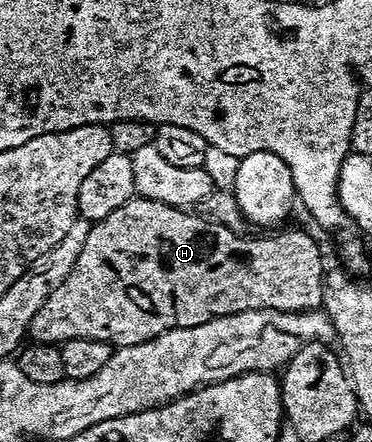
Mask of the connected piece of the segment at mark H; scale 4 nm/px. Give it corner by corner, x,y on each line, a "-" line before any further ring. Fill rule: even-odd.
135,197
124,205
120,205
120,209
116,209
116,213
108,213
108,217
97,220
90,228
88,241
84,241
84,249
80,249
80,257
76,257
76,265
72,269
72,273
68,273
68,277
54,290
52,297
48,297
48,301
44,301
44,305
40,305
40,313
36,313
36,317
32,317
28,332
29,338
36,343
61,345
67,343
69,339
88,337
120,348
128,345
140,345
168,329
204,325
204,321
214,319
217,315
231,315
252,309
312,311
322,307
326,271
324,266
322,267
322,251
318,248
317,241
308,232
282,231
279,235
262,233
259,234
262,235
259,239
245,239
247,237
245,234
228,229
214,219
207,219
201,213
193,215
194,213
193,210
173,207
164,201

